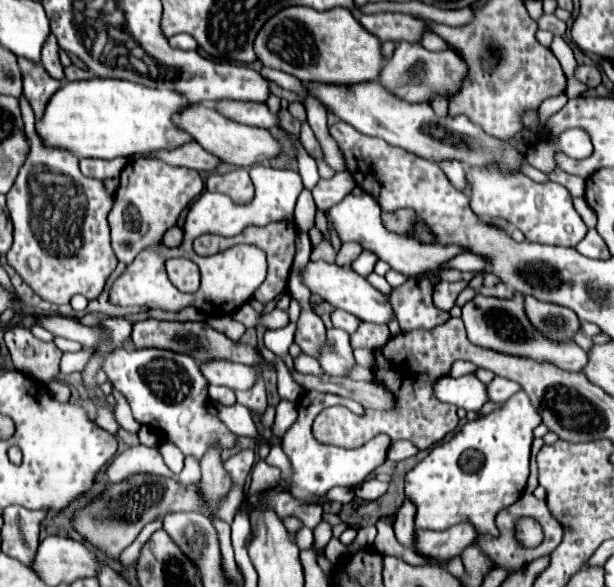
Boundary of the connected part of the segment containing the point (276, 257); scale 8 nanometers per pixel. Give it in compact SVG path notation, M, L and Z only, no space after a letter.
M289 218L289 220L279 220L279 222L271 222L271 224L267 224L267 226L255 226L255 228L245 228L239 236L233 236L233 238L223 238L223 240L219 240L219 244L209 244L209 246L205 246L203 244L203 250L199 250L199 246L201 244L195 244L195 250L199 252L199 254L215 254L217 252L217 248L219 250L225 250L225 248L229 248L229 246L235 246L235 244L255 244L255 246L259 246L261 250L265 250L265 254L267 254L267 262L269 262L269 272L267 272L267 276L265 282L257 288L257 292L255 292L255 300L257 302L261 302L261 304L267 304L269 300L275 300L283 290L285 290L285 286L287 286L287 280L289 280L289 272L291 272L291 264L293 264L293 256L295 256L295 222Z

